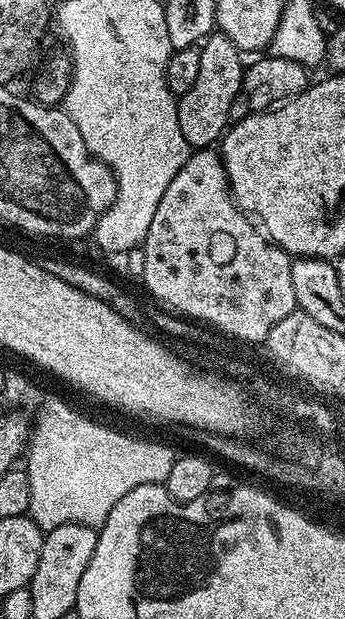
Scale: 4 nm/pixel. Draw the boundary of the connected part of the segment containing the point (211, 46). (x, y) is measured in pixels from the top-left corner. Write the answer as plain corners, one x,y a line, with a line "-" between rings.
213,32
199,43
202,65
198,67
198,76
190,92
179,95
178,125
182,127
182,136
186,136
189,147
212,148
223,139
230,123
230,103
234,96
242,92
244,84
245,59
242,52
224,34

